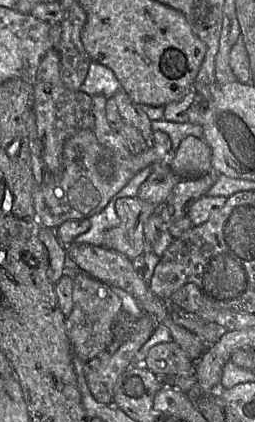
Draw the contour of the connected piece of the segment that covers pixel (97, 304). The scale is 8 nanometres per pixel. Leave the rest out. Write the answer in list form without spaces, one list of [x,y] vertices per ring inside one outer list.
[[[82,271],[73,279],[73,309],[66,317],[66,330],[73,347],[73,355],[85,363],[107,350],[114,341],[112,325],[122,310],[122,301],[108,284]]]

